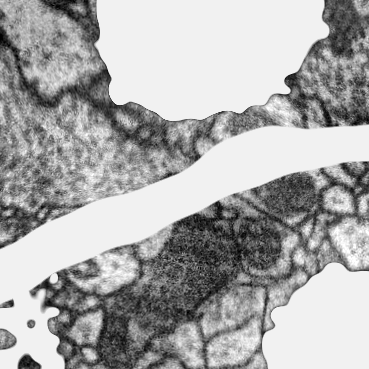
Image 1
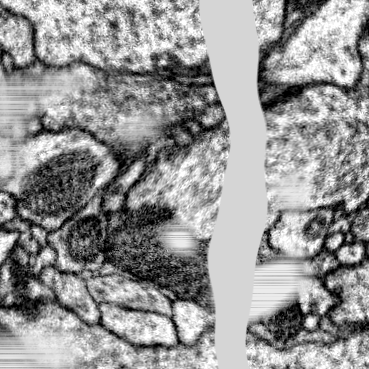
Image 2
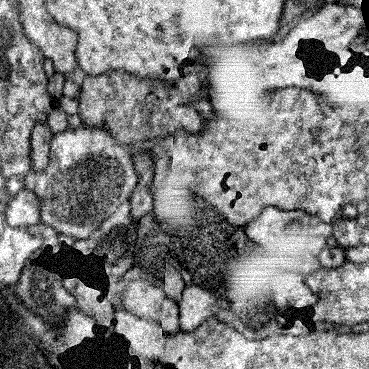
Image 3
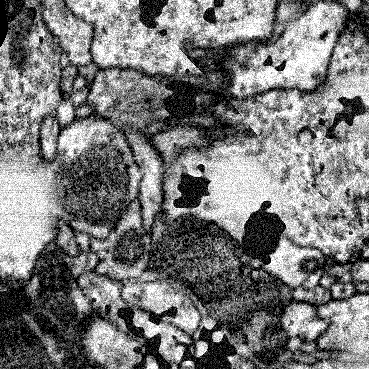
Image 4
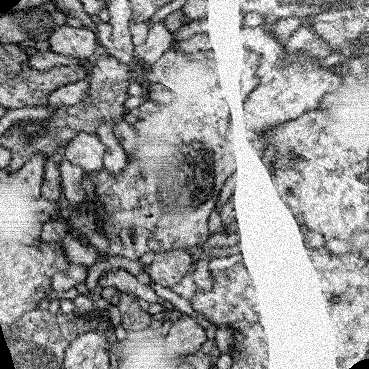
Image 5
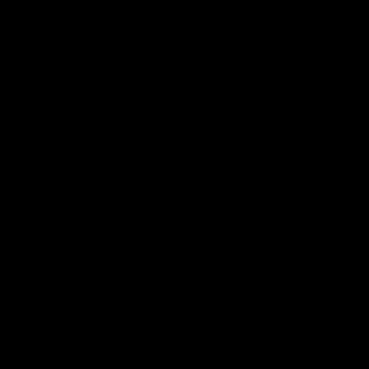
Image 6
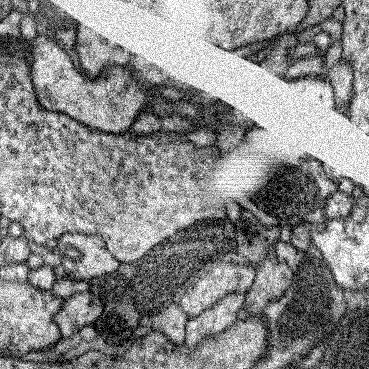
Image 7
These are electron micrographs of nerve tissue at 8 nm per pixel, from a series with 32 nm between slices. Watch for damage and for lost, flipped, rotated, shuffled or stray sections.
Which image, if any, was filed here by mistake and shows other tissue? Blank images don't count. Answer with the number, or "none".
5

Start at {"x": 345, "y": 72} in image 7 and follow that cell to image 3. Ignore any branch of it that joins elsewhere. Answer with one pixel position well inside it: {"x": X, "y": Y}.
{"x": 41, "y": 135}

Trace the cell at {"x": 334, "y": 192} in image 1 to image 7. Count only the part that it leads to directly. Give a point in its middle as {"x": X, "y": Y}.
{"x": 338, "y": 206}

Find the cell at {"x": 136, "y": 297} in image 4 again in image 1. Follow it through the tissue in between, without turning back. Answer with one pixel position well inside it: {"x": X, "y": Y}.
{"x": 235, "y": 307}

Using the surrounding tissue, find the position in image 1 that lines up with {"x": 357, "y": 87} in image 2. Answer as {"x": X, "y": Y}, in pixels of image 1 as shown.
{"x": 42, "y": 100}

